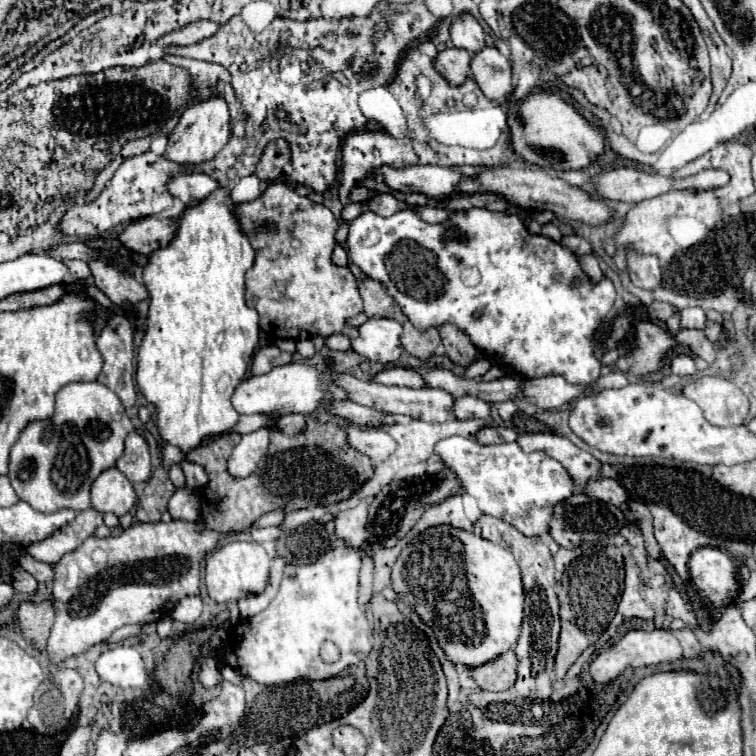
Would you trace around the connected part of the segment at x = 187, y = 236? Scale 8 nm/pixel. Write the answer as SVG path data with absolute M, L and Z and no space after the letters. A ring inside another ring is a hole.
M222 186L202 202L188 206L178 218L178 228L168 246L150 254L144 266L144 286L150 294L146 336L138 348L136 382L140 392L158 410L156 422L164 442L182 450L196 448L204 436L228 432L238 412L230 404L234 388L242 382L259 343L258 312L246 306L244 274L254 264L254 248L236 220L236 202Z

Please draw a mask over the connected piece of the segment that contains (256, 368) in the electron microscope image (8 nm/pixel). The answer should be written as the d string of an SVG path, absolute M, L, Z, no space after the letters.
M264 346L264 348L260 348L254 354L254 360L252 360L252 374L254 376L262 376L264 372L270 372L272 368L276 368L280 364L290 364L292 362L292 354L290 352L282 352L276 346Z

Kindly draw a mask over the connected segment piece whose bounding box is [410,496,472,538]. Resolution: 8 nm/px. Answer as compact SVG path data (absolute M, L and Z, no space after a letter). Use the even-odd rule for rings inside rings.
M452 496L452 498L444 500L442 504L428 508L426 514L410 530L410 536L414 538L422 530L426 530L430 526L440 526L440 524L450 524L450 526L456 526L456 528L462 528L462 530L472 530L472 522L464 514L462 496Z

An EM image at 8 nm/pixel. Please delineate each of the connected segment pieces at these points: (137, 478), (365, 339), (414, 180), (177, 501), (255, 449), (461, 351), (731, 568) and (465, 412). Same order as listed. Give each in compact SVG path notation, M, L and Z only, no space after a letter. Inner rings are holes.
M132 432L126 440L126 448L122 458L116 462L116 468L126 474L126 478L136 484L136 482L146 482L152 472L152 460L150 460L150 448L146 440L138 434Z
M368 318L358 326L358 336L352 338L352 350L366 360L392 364L400 358L402 326L392 318Z
M408 166L408 168L380 168L380 172L372 172L374 176L382 176L384 182L404 194L426 194L430 198L450 196L456 192L458 178L462 176L454 168L444 166Z
M180 488L168 502L168 512L174 520L196 522L200 516L200 498L190 488Z
M260 428L256 432L244 434L240 444L234 448L232 456L228 458L228 472L236 478L246 478L254 472L256 464L268 450L268 428Z
M442 324L438 330L440 330L442 344L446 348L446 354L454 364L468 366L474 362L476 346L468 340L464 332L460 332L460 328L456 328L454 324Z
M698 548L690 556L688 570L702 598L706 598L712 606L724 606L736 600L740 588L736 580L738 568L734 560L720 548Z
M472 396L456 398L454 414L456 414L458 420L468 420L468 418L488 418L488 416L490 416L490 404L484 402L484 400L480 400L480 398L472 398Z

